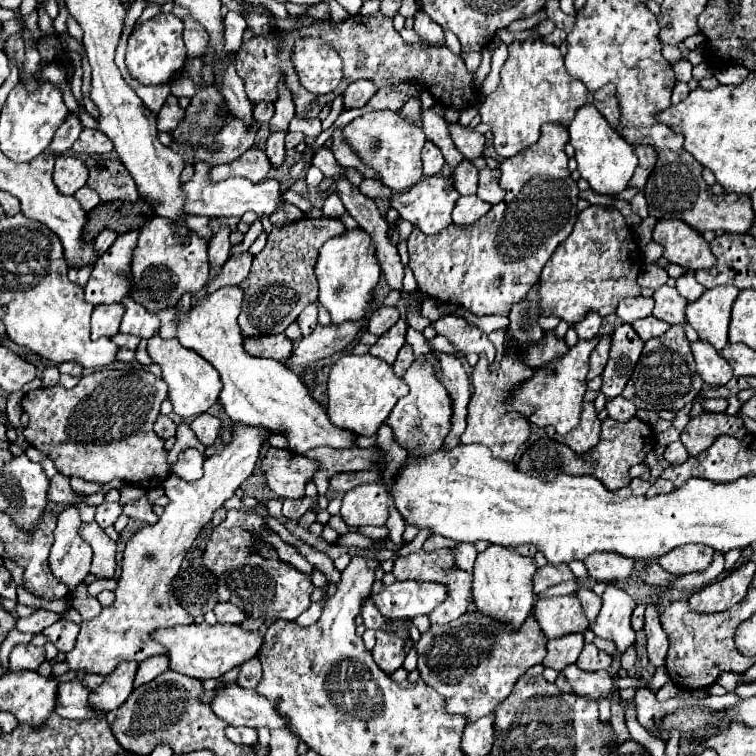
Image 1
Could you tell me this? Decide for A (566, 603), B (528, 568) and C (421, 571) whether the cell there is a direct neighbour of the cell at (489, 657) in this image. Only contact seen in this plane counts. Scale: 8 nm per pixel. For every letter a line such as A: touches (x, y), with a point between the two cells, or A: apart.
A: touches (539, 625)
B: touches (500, 619)
C: touches (450, 621)

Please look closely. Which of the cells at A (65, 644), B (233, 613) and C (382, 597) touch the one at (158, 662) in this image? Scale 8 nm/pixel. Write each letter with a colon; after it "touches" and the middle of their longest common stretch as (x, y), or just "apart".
A: apart
B: apart
C: apart

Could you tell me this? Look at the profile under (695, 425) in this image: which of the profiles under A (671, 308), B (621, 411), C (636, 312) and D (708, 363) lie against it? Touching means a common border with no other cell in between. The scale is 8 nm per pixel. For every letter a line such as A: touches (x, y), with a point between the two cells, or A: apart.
A: apart
B: apart
C: apart
D: apart

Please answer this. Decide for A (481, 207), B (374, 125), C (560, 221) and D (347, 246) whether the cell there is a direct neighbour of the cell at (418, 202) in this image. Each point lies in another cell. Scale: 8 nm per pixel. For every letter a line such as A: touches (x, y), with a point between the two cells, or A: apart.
A: touches (452, 209)
B: touches (408, 188)
C: touches (431, 234)
D: apart

